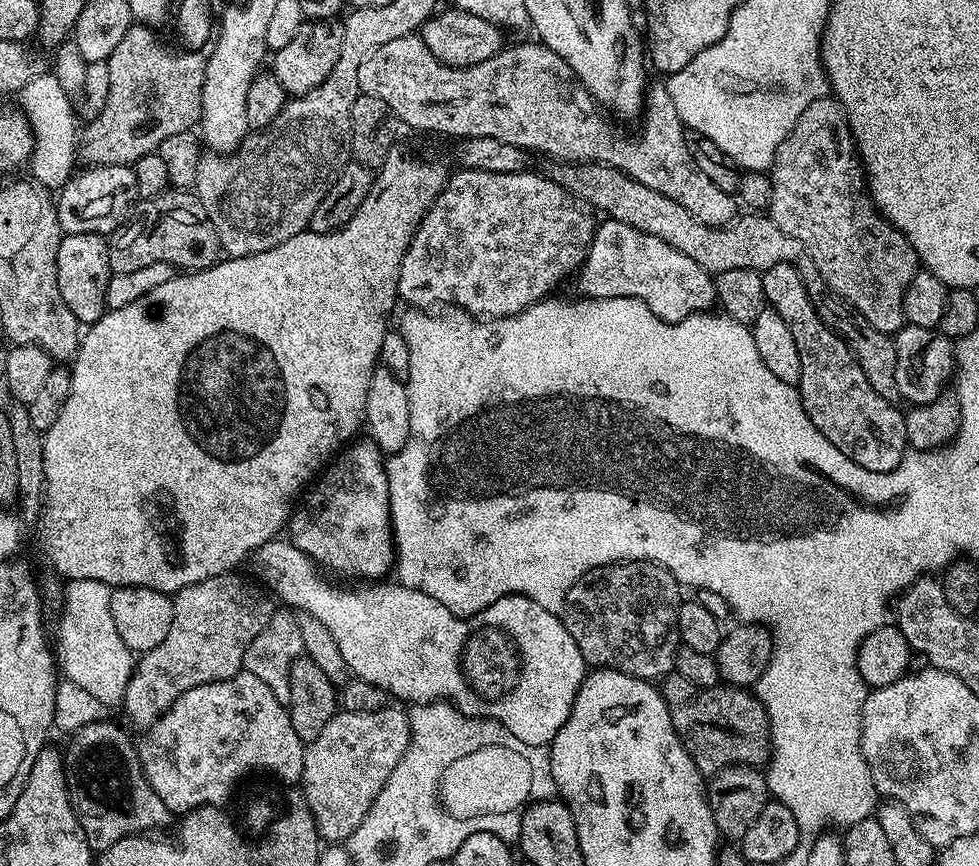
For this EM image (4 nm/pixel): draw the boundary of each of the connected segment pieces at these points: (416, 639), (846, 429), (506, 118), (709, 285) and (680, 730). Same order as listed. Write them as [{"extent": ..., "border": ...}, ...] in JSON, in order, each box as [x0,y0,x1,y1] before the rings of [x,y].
[{"extent":[250,538,586,746],"border":[[[277,538],[258,546],[258,550],[252,553],[250,557],[251,564],[253,570],[256,571],[257,577],[255,576],[255,579],[279,603],[280,600],[284,603],[281,605],[287,606],[297,613],[305,612],[314,618],[318,618],[318,622],[322,622],[322,626],[326,626],[326,630],[330,630],[330,634],[334,634],[334,642],[338,642],[338,651],[342,654],[342,659],[346,661],[349,673],[355,679],[370,682],[370,686],[378,686],[389,697],[397,696],[400,700],[409,700],[409,705],[412,706],[447,702],[467,716],[497,720],[502,726],[506,726],[506,730],[510,730],[510,734],[514,738],[518,738],[518,742],[526,742],[530,746],[551,745],[552,739],[558,734],[558,730],[562,730],[566,718],[570,718],[574,698],[578,694],[580,684],[586,675],[586,665],[582,654],[578,650],[578,642],[574,642],[574,638],[570,638],[570,630],[566,630],[563,619],[557,613],[542,610],[542,606],[538,606],[538,602],[534,602],[530,598],[525,596],[503,596],[498,598],[498,602],[486,606],[478,614],[463,617],[456,616],[450,610],[446,610],[446,606],[442,606],[442,602],[438,602],[430,594],[415,588],[407,588],[407,586],[399,582],[391,582],[392,584],[384,584],[388,582],[360,582],[357,583],[360,584],[357,588],[335,588],[334,585],[328,584],[329,577],[322,574],[318,565],[306,554],[302,554],[302,550],[298,550],[298,546],[294,546],[292,541],[287,538]]]},{"extent":[762,264,909,472],"border":[[[793,264],[770,266],[770,270],[762,274],[762,290],[767,307],[773,308],[778,318],[786,322],[790,335],[794,338],[794,346],[798,346],[798,362],[802,362],[798,391],[810,422],[814,422],[814,426],[818,426],[818,430],[822,430],[824,437],[834,442],[834,446],[838,446],[838,450],[842,450],[846,458],[850,458],[856,464],[861,464],[866,470],[871,472],[894,470],[894,466],[898,466],[898,462],[909,447],[904,412],[896,409],[897,405],[893,401],[882,398],[882,394],[878,394],[878,390],[874,390],[870,382],[866,382],[866,374],[862,374],[862,366],[858,366],[846,342],[837,332],[830,330],[830,326],[822,322],[822,318],[818,318],[818,310],[814,310],[806,294],[806,286]]]},{"extent":[358,34,738,228],"border":[[[418,34],[394,38],[394,42],[378,46],[378,50],[366,58],[358,70],[358,86],[361,93],[382,98],[401,125],[409,124],[420,132],[441,132],[444,136],[455,138],[498,138],[498,142],[510,142],[528,149],[532,154],[542,152],[548,156],[546,158],[556,162],[603,164],[622,170],[631,180],[642,182],[642,186],[650,186],[650,190],[658,190],[658,194],[666,194],[666,198],[674,198],[678,206],[686,206],[692,217],[706,226],[722,228],[736,219],[738,204],[733,193],[720,190],[707,175],[702,174],[701,167],[692,157],[693,145],[688,136],[684,137],[685,126],[678,118],[678,110],[674,110],[674,98],[670,98],[663,83],[653,88],[651,85],[645,91],[642,111],[644,125],[640,128],[640,136],[616,136],[612,140],[613,121],[580,85],[580,79],[570,70],[570,66],[566,66],[566,62],[545,44],[531,43],[516,44],[513,48],[512,45],[505,46],[498,54],[486,58],[486,62],[478,62],[469,68],[451,68],[430,54],[426,42]]]},{"extent":[575,218,717,324],"border":[[[607,218],[597,223],[575,280],[581,297],[601,300],[633,296],[668,324],[682,322],[693,312],[709,311],[713,307],[711,304],[717,303],[713,273],[698,266],[694,258],[674,250],[674,246],[666,246],[666,242],[654,238],[654,234],[646,234],[632,224]]]},{"extent":[659,674,772,778],"border":[[[675,674],[664,677],[659,685],[662,698],[666,702],[666,710],[670,710],[670,722],[674,722],[674,730],[682,742],[682,746],[690,754],[694,766],[698,766],[700,775],[707,778],[718,770],[729,768],[735,764],[760,766],[767,761],[772,751],[772,735],[768,729],[768,715],[760,699],[748,688],[735,686],[717,686],[699,688],[694,682],[686,682],[686,678]]]}]

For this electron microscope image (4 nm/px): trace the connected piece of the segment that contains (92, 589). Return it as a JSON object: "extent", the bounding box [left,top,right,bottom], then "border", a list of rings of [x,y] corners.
{"extent":[56,579,135,708],"border":[[[76,579],[64,588],[58,624],[58,646],[56,657],[59,669],[65,679],[81,686],[106,708],[119,705],[125,696],[126,686],[135,668],[134,653],[118,635],[110,614],[111,585],[96,579]]]}

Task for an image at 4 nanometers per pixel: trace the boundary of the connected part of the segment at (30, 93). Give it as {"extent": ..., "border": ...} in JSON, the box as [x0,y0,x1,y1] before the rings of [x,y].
{"extent":[16,72,78,192],"border":[[[51,72],[30,80],[16,94],[19,109],[28,120],[33,136],[32,158],[30,161],[33,179],[46,190],[56,192],[64,187],[74,174],[74,162],[78,156],[78,121],[71,97],[66,95]]]}

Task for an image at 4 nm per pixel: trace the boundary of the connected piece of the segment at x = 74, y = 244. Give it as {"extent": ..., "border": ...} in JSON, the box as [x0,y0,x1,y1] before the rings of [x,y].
{"extent":[58,234,113,325],"border":[[[64,234],[60,237],[58,246],[58,290],[66,306],[70,306],[70,314],[79,320],[81,325],[93,324],[98,318],[102,318],[109,311],[106,302],[106,286],[110,286],[110,278],[113,275],[110,266],[110,254],[108,253],[108,241],[98,234]]]}

